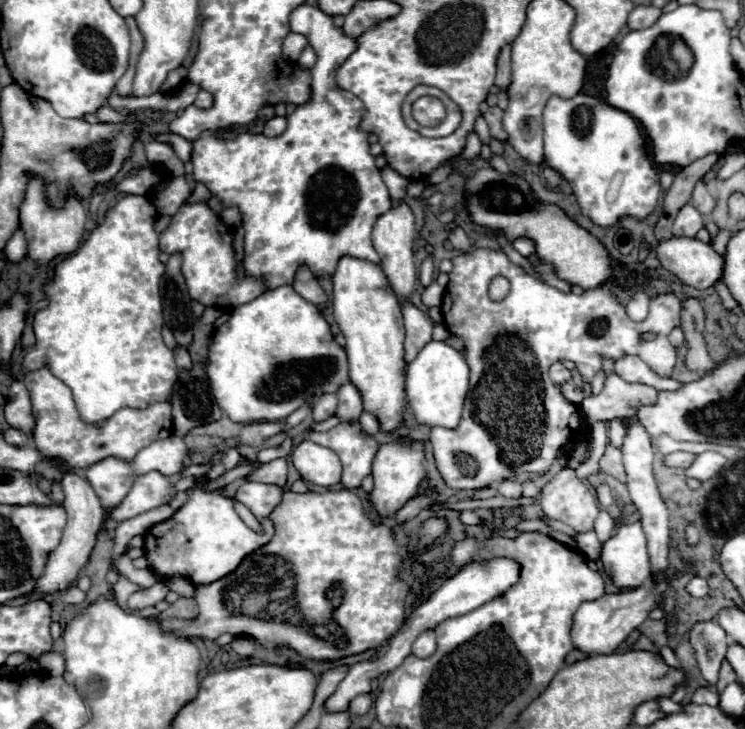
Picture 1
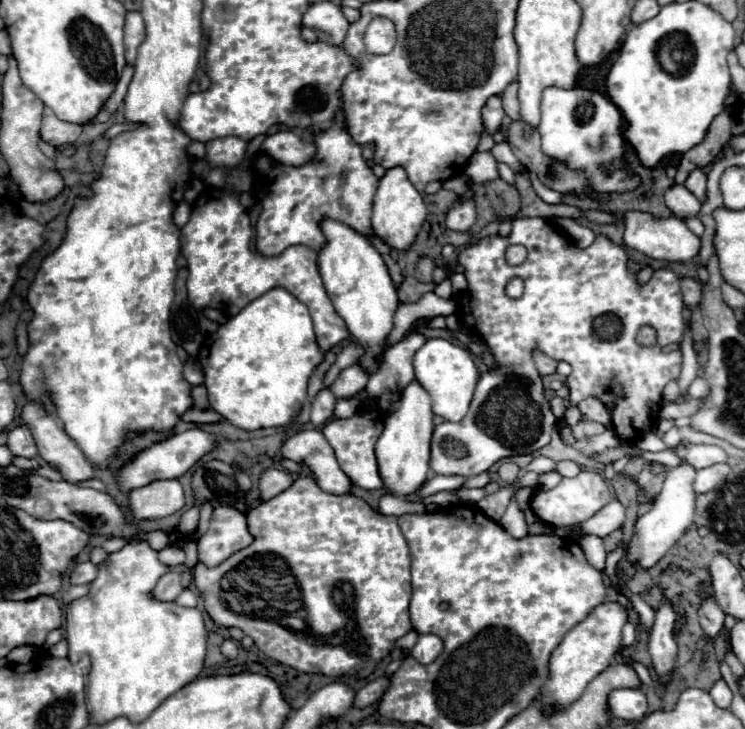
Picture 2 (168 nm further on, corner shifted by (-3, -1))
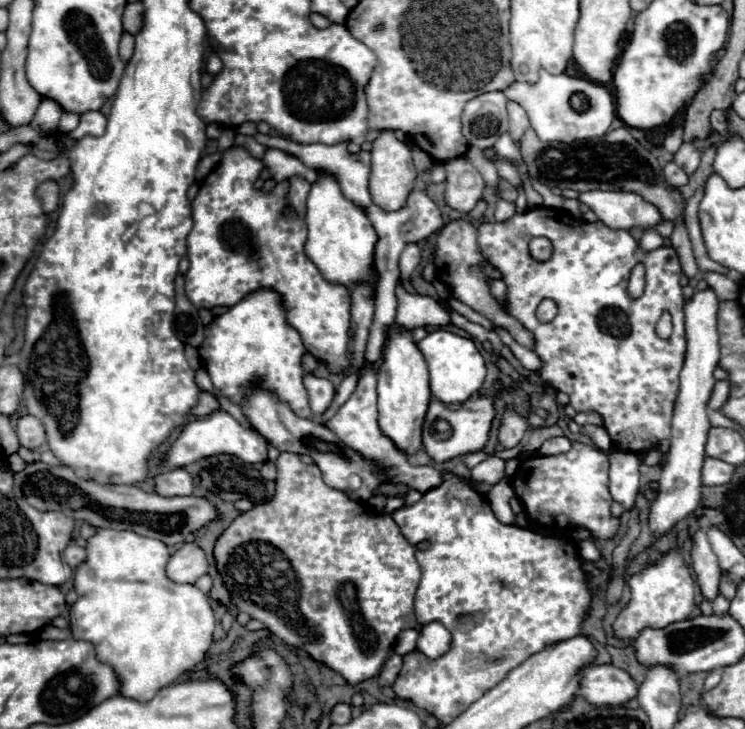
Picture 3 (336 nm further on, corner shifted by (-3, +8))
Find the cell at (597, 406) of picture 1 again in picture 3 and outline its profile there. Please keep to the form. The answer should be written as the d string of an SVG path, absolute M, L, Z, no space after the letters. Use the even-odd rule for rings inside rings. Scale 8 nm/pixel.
M719 380L717 386L713 388L713 398L709 400L709 408L719 410L729 398L729 382L727 380Z

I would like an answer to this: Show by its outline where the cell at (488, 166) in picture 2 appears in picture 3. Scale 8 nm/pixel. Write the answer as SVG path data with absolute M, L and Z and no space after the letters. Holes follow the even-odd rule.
M495 156L493 158L493 162L495 162L495 166L497 166L497 172L499 172L499 176L503 178L503 180L507 180L507 182L511 182L515 188L521 188L523 186L523 180L521 180L521 176L519 176L519 172L511 166L511 164L507 164L501 156Z

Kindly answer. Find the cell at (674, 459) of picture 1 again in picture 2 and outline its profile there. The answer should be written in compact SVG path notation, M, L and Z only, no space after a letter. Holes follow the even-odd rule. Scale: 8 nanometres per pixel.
M685 445L685 447L677 447L675 453L679 459L693 465L695 469L703 469L713 463L729 461L725 451L719 447L713 447L713 445Z

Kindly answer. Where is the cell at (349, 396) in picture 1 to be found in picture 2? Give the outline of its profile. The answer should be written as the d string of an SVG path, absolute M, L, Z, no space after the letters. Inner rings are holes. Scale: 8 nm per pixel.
M351 365L339 373L331 391L335 393L337 399L351 399L365 389L367 379L369 379L369 375L359 365Z

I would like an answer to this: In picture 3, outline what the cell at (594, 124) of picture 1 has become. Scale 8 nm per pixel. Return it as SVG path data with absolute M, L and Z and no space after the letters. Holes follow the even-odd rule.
M541 70L535 84L515 82L505 90L507 100L517 102L529 116L531 128L543 142L573 142L577 138L599 138L605 134L615 118L615 106L609 90L585 78L571 78L567 74L553 76Z

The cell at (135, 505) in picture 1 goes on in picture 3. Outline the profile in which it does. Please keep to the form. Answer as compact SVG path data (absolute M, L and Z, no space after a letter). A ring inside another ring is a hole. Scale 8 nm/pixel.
M183 468L155 476L157 494L167 496L167 498L169 496L189 496L189 494L193 494L193 486L195 486L195 482L193 482L191 474Z

